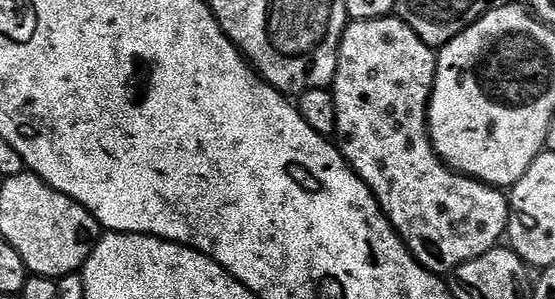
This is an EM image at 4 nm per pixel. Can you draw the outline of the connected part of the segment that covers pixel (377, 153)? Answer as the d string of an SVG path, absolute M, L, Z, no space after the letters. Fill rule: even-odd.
M386 17L384 19L354 19L345 28L343 37L339 41L339 53L337 54L337 68L331 84L335 103L335 117L337 118L336 138L339 140L341 154L359 178L366 183L369 191L379 201L383 213L391 221L393 228L397 230L401 240L409 247L413 256L432 271L434 275L448 276L459 265L479 257L483 253L492 251L506 238L509 230L509 200L504 190L493 187L490 183L480 183L478 179L472 179L470 175L463 175L459 171L448 167L437 155L433 148L433 140L429 137L429 98L433 96L433 82L437 76L437 55L434 48L428 47L417 36L415 29L411 29L401 19Z

